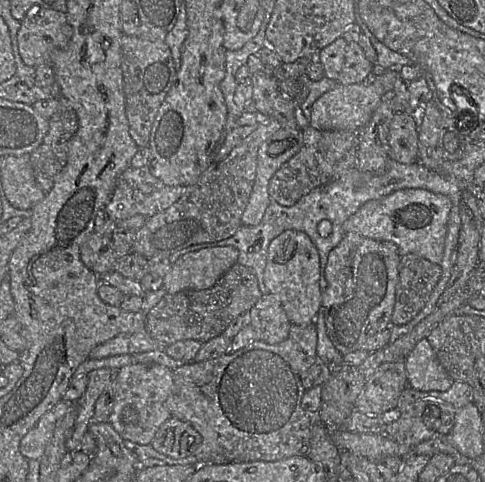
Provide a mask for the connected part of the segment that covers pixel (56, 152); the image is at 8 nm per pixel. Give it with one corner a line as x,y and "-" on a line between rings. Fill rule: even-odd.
59,95
58,111
49,118
49,129
42,143
30,155
29,160
39,187
48,193
54,184
54,178
67,161
67,144
78,129
78,118
66,98

